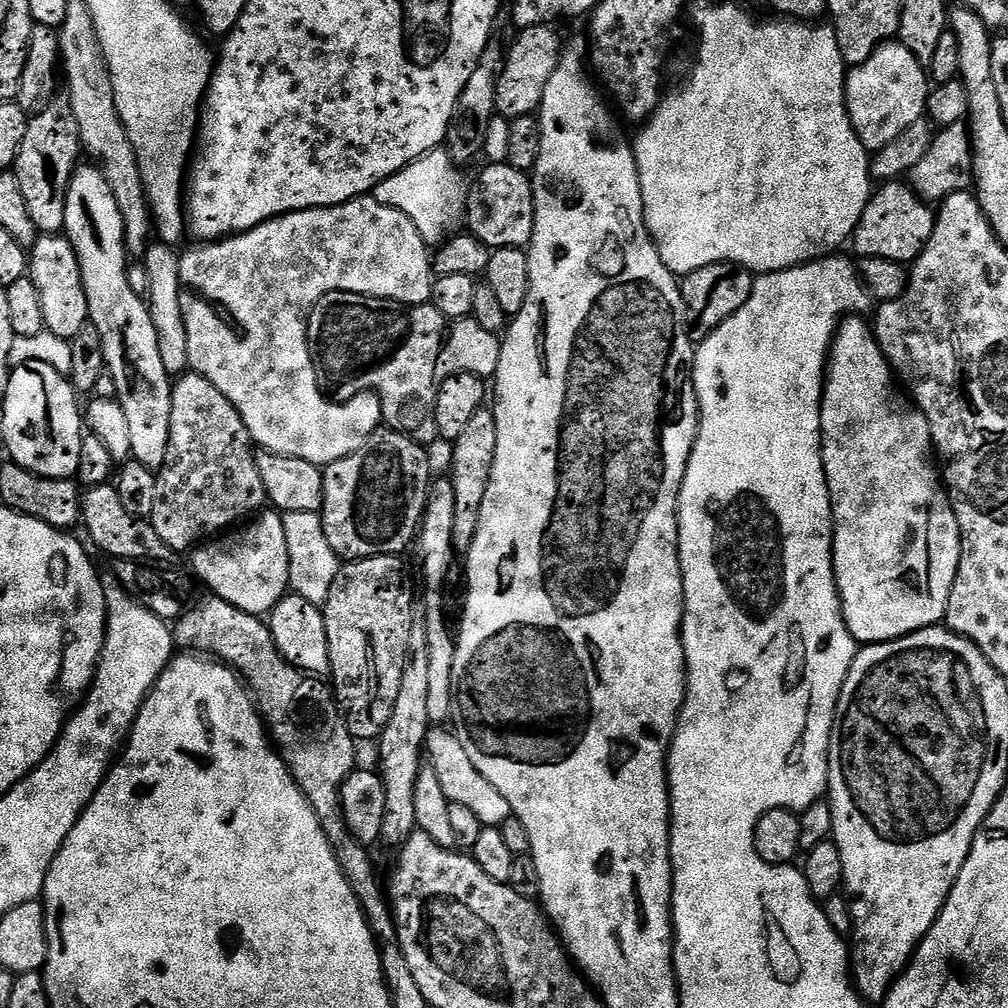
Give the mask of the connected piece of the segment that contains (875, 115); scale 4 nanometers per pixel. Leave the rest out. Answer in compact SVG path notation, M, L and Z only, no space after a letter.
M899 40L880 44L878 50L866 62L855 65L845 79L845 104L861 147L869 152L884 149L914 122L923 119L929 91L930 80L923 63L905 44Z

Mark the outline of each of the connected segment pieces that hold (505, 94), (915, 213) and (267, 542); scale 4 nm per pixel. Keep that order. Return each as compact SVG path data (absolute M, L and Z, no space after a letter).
M536 25L521 29L514 44L506 52L504 70L496 81L496 111L513 120L533 115L540 106L546 83L557 68L562 55L562 44L549 25Z
M884 182L873 191L856 227L854 245L861 257L890 258L907 265L915 262L934 234L936 212L904 182Z
M264 510L251 522L193 548L190 559L192 559L193 570L191 569L191 571L194 573L195 579L199 583L201 580L208 587L205 589L211 595L238 606L238 610L246 610L258 617L271 613L272 607L284 597L290 588L288 582L290 558L287 556L286 529L283 524L284 517L279 511Z

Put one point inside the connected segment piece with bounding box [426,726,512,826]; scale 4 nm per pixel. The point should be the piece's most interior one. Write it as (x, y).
(463, 782)

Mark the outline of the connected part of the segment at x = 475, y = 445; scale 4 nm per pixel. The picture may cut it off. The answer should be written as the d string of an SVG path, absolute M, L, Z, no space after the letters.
M481 410L470 418L466 430L458 434L451 445L452 473L450 479L454 486L454 546L457 553L467 553L474 542L478 530L478 514L482 514L482 498L486 498L486 486L490 482L490 470L494 466L494 454L498 450L498 426L496 414L492 410Z

